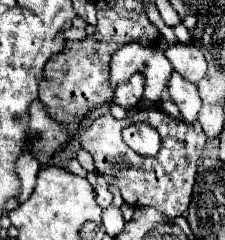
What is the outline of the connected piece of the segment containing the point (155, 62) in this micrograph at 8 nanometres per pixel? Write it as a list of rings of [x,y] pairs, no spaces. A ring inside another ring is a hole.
[[[129,42],[121,46],[111,60],[109,66],[109,82],[111,88],[116,90],[118,84],[128,81],[130,74],[135,70],[143,70],[145,74],[145,98],[151,102],[161,102],[161,96],[167,90],[169,76],[173,74],[173,68],[163,54],[161,48],[157,46],[139,46],[137,42]],[[119,64],[119,66],[115,66]]]

